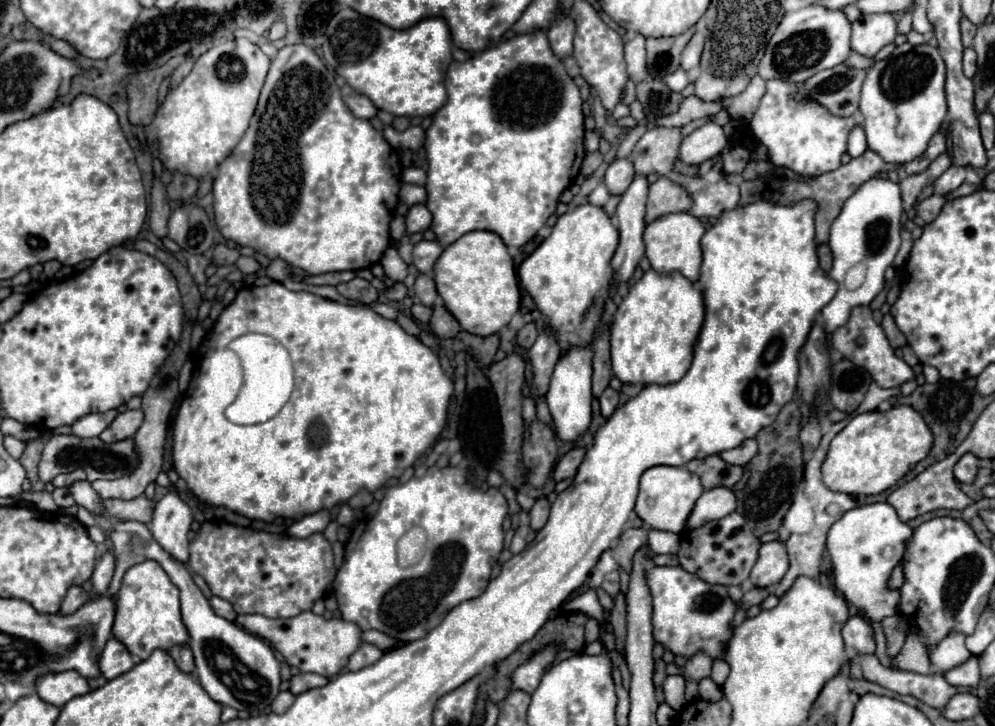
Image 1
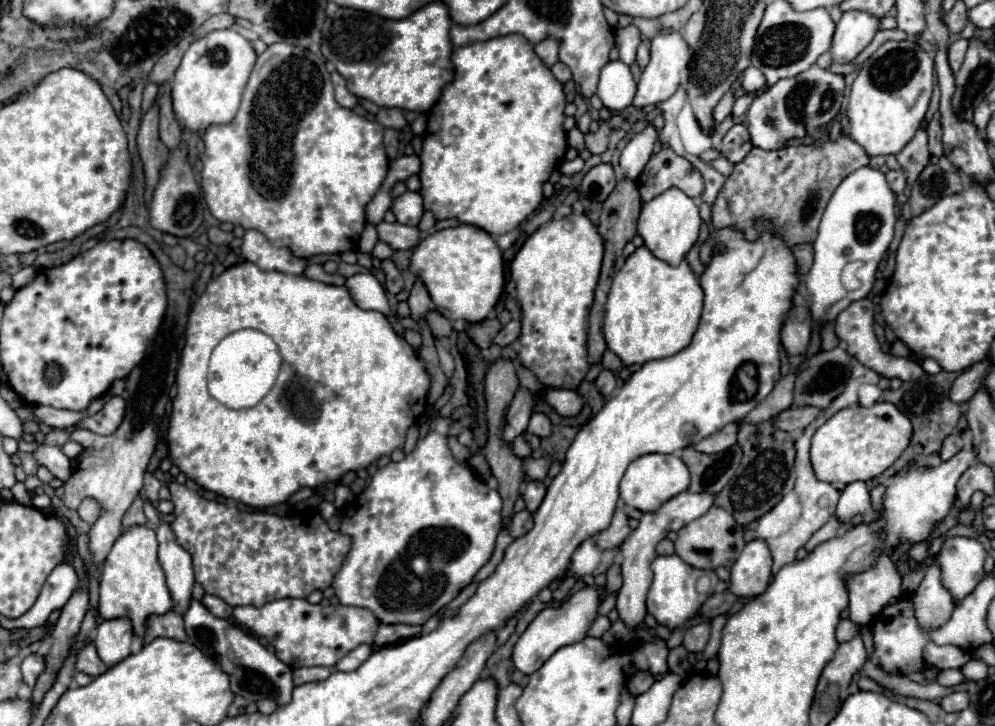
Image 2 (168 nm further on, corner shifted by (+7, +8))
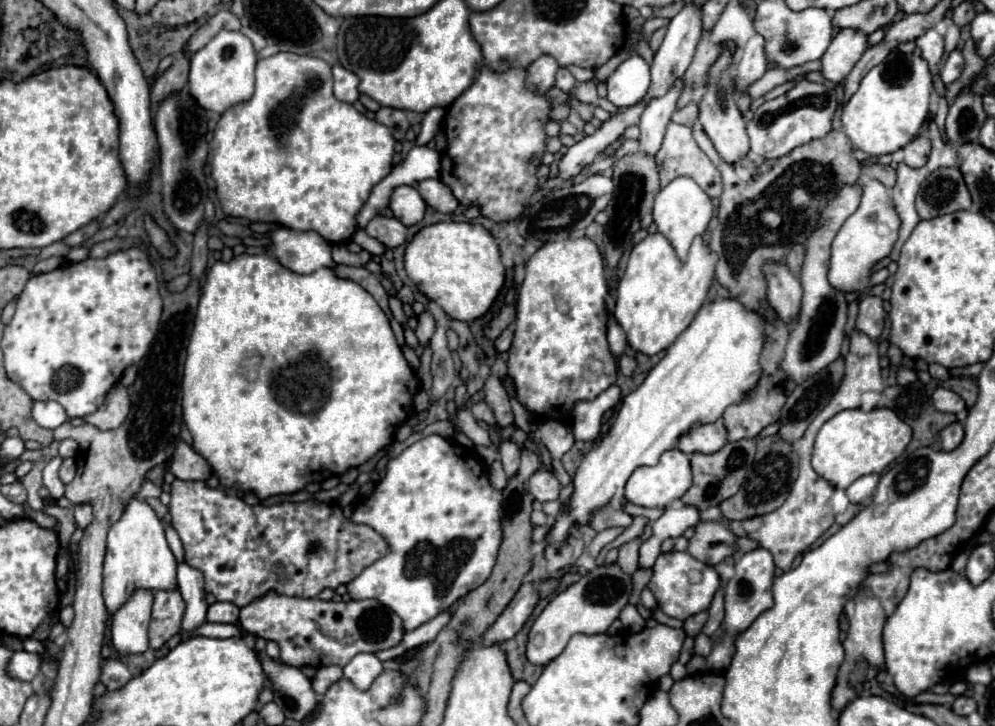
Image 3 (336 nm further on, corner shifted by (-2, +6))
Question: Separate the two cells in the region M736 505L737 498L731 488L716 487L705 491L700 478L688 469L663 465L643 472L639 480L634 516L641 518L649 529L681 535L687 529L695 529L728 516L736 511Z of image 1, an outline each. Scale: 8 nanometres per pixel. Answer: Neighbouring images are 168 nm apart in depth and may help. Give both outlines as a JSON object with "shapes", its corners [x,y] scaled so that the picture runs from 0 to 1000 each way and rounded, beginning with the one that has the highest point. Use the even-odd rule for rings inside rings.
{"shapes":[[[[667,640],[651,645],[642,661],[637,711],[644,713],[652,729],[684,737],[690,731],[691,712],[708,676],[704,658],[689,645]]],[[[720,671],[708,676],[691,712],[690,729],[708,725],[740,704],[741,686],[735,672]]]]}

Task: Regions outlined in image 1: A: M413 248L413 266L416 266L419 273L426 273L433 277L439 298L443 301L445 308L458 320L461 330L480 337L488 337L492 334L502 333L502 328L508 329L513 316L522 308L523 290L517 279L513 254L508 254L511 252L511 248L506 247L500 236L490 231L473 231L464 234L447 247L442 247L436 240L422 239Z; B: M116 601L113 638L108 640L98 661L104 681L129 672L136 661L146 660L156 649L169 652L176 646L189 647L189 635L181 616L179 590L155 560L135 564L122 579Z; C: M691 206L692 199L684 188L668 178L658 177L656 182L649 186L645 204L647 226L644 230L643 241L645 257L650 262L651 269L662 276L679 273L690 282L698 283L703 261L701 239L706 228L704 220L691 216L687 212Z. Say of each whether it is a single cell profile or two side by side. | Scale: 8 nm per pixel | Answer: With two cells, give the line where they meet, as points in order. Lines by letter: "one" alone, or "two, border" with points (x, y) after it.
A: two, border (445, 247), (433, 264), (432, 275)
B: two, border (113, 638), (115, 637), (136, 660)
C: two, border (686, 212), (667, 213), (646, 224)

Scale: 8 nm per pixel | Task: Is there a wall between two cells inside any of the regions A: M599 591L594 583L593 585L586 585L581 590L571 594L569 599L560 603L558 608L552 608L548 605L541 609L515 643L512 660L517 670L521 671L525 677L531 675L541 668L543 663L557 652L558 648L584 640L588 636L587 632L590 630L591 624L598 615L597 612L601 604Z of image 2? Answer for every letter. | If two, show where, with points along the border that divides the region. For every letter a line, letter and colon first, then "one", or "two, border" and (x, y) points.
A: one

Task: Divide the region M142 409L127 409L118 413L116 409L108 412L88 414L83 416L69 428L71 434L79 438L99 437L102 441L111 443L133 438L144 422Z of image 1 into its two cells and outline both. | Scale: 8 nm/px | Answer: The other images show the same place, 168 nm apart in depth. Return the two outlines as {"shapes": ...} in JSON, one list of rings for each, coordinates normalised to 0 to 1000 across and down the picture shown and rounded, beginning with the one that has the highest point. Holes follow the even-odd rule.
{"shapes":[[[[128,563],[117,572],[109,590],[101,598],[103,607],[112,610],[125,606],[126,603],[134,603],[139,595],[141,585],[145,581],[145,566],[143,563]]],[[[117,563],[109,565],[109,567],[88,570],[88,573],[83,573],[83,576],[74,581],[69,594],[79,603],[101,602],[105,591],[109,590],[109,585],[117,577],[118,570]]]]}

